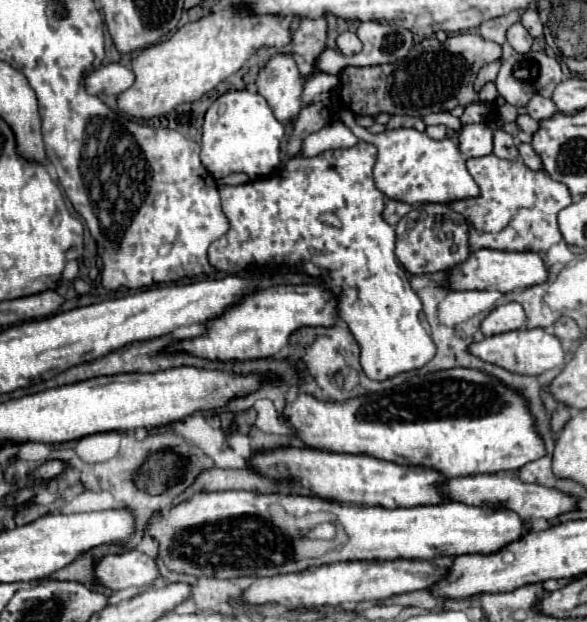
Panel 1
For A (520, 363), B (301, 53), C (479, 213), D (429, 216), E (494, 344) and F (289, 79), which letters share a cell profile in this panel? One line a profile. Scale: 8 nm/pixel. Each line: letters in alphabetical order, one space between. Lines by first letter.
A E
B
C
D
F

